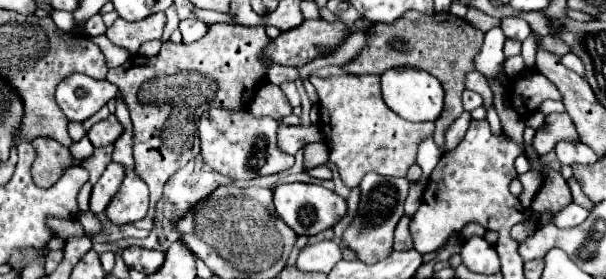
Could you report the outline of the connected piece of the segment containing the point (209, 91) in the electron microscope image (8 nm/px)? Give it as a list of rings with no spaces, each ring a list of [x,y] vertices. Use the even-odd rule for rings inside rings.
[[[211,24],[207,34],[193,44],[163,42],[163,48],[157,54],[157,58],[141,58],[139,54],[133,54],[125,64],[117,68],[109,68],[107,80],[119,88],[121,100],[129,108],[131,122],[133,122],[135,174],[149,186],[149,192],[151,192],[149,212],[143,220],[135,222],[137,228],[145,228],[145,230],[153,228],[155,204],[163,194],[165,182],[199,154],[197,122],[201,114],[209,108],[223,108],[233,112],[243,110],[251,102],[253,94],[261,88],[261,84],[267,82],[267,74],[271,66],[265,58],[265,48],[269,46],[269,42],[271,38],[261,26],[245,28],[237,24]]]

